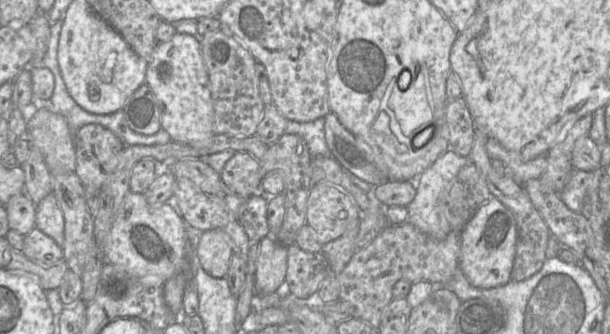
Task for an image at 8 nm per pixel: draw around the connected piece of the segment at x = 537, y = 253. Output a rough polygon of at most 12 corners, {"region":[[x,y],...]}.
{"region":[[476,128],[469,159],[515,218],[511,280],[537,273],[550,231],[524,189],[493,169]]}

